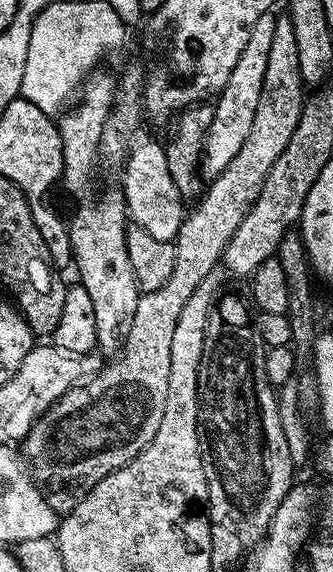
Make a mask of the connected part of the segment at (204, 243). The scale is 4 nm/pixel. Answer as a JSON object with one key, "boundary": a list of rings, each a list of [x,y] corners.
{"boundary":[[[281,16],[275,24],[267,56],[267,73],[263,75],[263,92],[259,92],[259,105],[255,107],[251,132],[247,132],[247,140],[243,140],[243,148],[239,148],[235,160],[231,160],[231,164],[227,164],[227,168],[223,168],[223,172],[219,172],[208,183],[207,189],[196,203],[198,206],[194,210],[192,207],[181,221],[175,239],[175,269],[167,284],[163,284],[163,288],[155,288],[155,292],[141,295],[135,320],[131,320],[131,332],[127,332],[125,347],[110,361],[113,363],[110,366],[102,365],[88,380],[67,391],[47,413],[37,419],[19,443],[19,453],[52,510],[73,510],[75,504],[79,504],[79,500],[83,500],[87,492],[91,492],[91,488],[99,484],[99,480],[135,460],[135,456],[139,456],[139,452],[143,452],[143,448],[147,448],[147,444],[155,440],[155,432],[159,432],[159,424],[163,420],[163,404],[167,404],[167,375],[171,373],[171,335],[175,332],[175,320],[179,320],[179,312],[183,312],[183,304],[187,304],[191,292],[195,292],[195,288],[203,284],[206,276],[218,269],[216,266],[222,261],[231,236],[235,236],[235,228],[243,224],[243,216],[251,212],[275,160],[283,156],[283,148],[287,148],[291,132],[295,132],[295,124],[299,124],[299,116],[306,101],[307,90],[299,72],[299,48],[295,48],[293,25],[288,16]]]}

